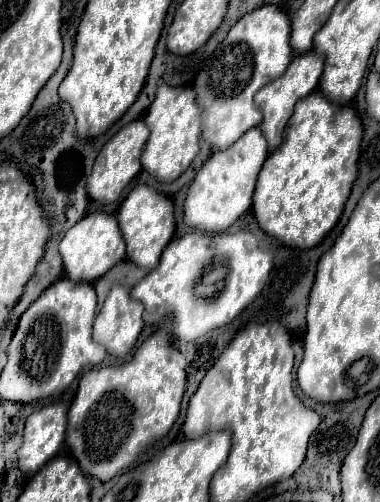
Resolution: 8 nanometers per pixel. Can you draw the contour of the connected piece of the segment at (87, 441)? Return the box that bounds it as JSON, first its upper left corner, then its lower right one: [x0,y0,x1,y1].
[65,332,185,482]

